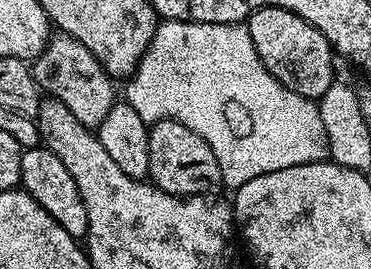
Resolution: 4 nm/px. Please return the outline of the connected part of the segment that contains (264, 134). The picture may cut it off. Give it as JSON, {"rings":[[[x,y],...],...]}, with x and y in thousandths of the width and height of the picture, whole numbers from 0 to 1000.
{"rings":[[[437,71],[431,86],[426,86],[418,126],[407,141],[407,156],[375,230],[375,245],[364,257],[356,283],[345,286],[340,312],[348,316],[337,327],[334,368],[358,398],[364,424],[375,424],[375,439],[385,439],[391,461],[410,468],[410,461],[431,446],[493,454],[493,468],[526,483],[526,498],[536,498],[536,513],[547,513],[547,528],[558,528],[558,543],[569,543],[569,558],[590,602],[596,665],[609,703],[617,695],[617,706],[633,706],[644,691],[655,691],[655,677],[677,677],[677,662],[698,662],[698,647],[730,647],[741,632],[774,632],[774,617],[863,610],[887,595],[881,483],[871,483],[871,439],[860,439],[854,375],[833,372],[817,349],[795,349],[795,335],[771,335],[768,323],[725,271],[720,245],[709,245],[709,230],[687,186],[687,156],[677,156],[677,126],[658,86],[571,89],[569,82]]]}

